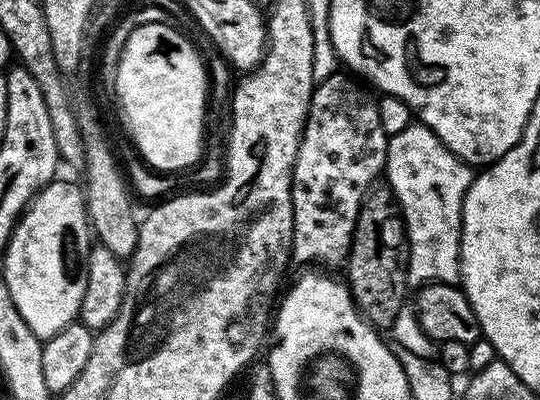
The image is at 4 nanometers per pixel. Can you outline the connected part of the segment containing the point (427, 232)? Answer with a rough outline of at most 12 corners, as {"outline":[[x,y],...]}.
{"outline":[[410,149],[390,184],[416,286],[459,281],[473,169]]}

